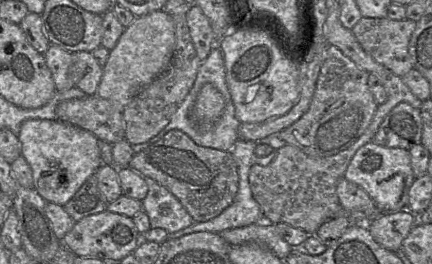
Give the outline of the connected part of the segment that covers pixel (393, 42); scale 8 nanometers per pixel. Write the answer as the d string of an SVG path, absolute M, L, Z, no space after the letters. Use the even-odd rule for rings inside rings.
M361 17L351 31L363 50L376 62L403 77L413 68L408 44L416 23L407 18Z

